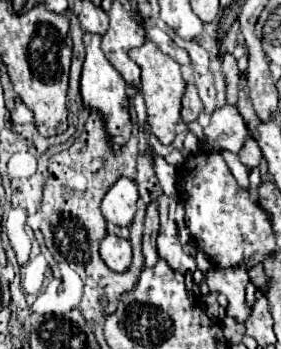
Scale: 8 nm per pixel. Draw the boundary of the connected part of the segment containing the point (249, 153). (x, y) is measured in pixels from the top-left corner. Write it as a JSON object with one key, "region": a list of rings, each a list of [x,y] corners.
{"region":[[[249,139],[249,141],[245,143],[245,147],[239,151],[239,157],[241,157],[241,161],[245,163],[247,169],[251,169],[253,165],[259,165],[259,161],[261,161],[259,145],[257,145],[253,139]]]}

